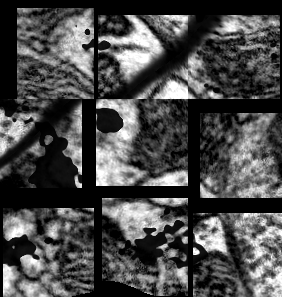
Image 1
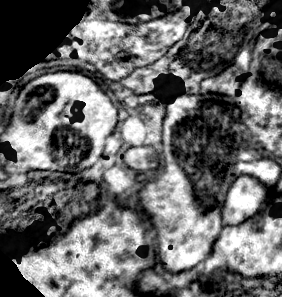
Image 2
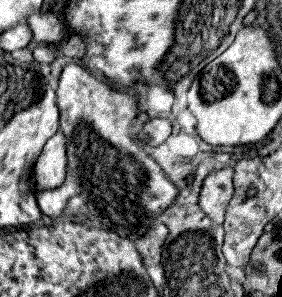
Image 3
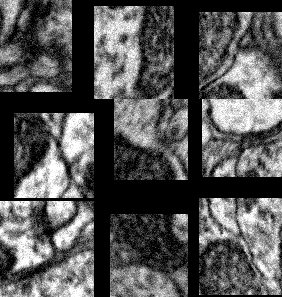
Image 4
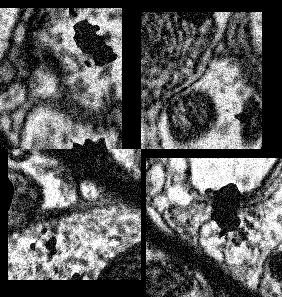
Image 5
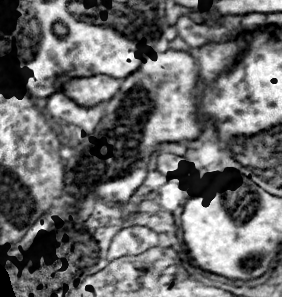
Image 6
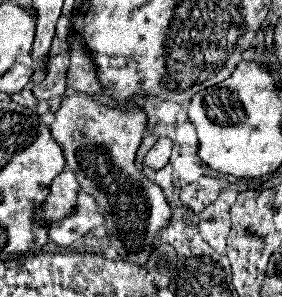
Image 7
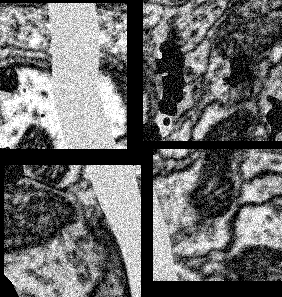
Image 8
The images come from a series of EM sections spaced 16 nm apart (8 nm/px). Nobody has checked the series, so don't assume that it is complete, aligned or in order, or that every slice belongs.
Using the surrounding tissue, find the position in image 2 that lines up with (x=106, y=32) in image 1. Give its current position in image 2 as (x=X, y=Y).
(x=45, y=107)

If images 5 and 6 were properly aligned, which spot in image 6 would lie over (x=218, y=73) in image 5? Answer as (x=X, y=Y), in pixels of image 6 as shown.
(x=281, y=212)

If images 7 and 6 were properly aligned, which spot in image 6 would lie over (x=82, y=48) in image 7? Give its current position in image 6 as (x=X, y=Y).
(x=242, y=50)

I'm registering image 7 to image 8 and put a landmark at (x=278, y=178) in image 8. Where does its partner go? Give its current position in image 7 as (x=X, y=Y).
(x=59, y=214)

